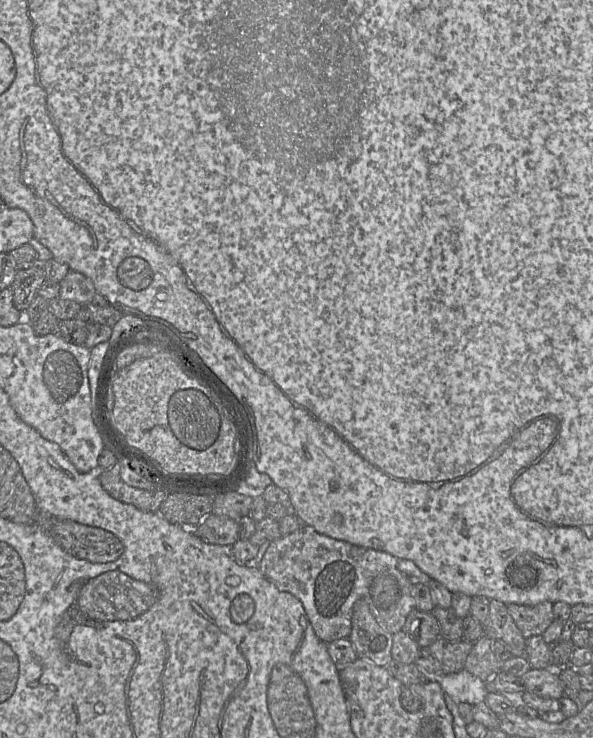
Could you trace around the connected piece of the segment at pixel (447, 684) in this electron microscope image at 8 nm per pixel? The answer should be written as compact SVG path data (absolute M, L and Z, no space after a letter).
M463 669L454 674L428 675L428 681L438 682L444 694L449 695L457 704L471 705L485 701L487 695L486 682Z

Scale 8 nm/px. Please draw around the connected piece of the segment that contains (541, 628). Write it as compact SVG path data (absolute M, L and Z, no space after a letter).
M543 601L535 605L506 604L515 624L527 639L543 635L554 621L553 604Z

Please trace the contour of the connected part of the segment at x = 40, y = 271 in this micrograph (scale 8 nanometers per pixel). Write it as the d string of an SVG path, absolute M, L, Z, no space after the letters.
M41 263L28 269L17 270L10 286L13 292L14 306L19 311L28 309L45 280L45 271Z

